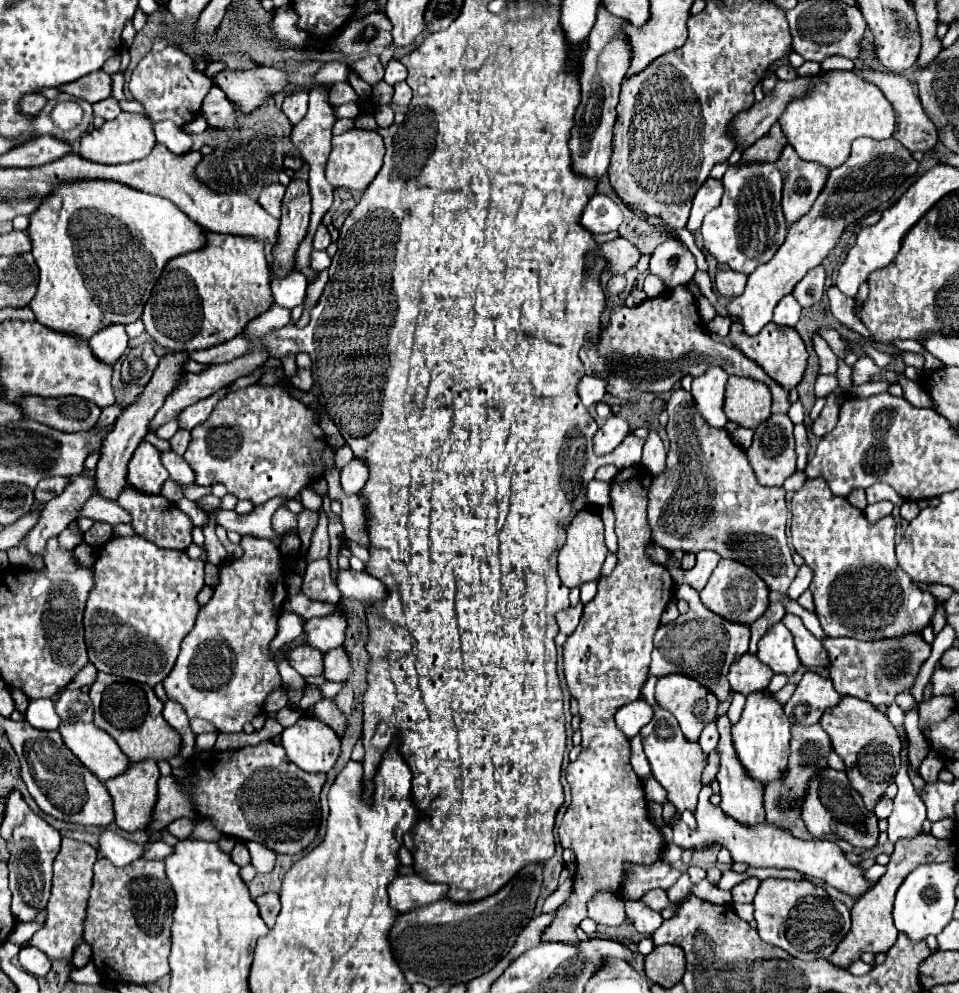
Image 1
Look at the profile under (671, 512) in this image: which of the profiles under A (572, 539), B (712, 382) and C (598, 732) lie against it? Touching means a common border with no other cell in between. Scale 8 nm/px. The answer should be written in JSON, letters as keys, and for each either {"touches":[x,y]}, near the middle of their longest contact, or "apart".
{"A":"apart","B":{"touches":[702,413]},"C":{"touches":[646,511]}}

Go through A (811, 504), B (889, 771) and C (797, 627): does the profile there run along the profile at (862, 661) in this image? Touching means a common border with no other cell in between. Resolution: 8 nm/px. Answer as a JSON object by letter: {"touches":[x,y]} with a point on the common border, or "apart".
{"A":{"touches":[874,639]},"B":{"touches":[859,699]},"C":{"touches":[824,652]}}

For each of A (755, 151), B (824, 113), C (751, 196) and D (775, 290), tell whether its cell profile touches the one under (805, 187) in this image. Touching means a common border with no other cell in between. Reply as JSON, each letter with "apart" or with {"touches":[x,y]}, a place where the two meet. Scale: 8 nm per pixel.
{"A":{"touches":[781,152]},"B":{"touches":[807,160]},"C":{"touches":[781,195]},"D":{"touches":[813,202]}}

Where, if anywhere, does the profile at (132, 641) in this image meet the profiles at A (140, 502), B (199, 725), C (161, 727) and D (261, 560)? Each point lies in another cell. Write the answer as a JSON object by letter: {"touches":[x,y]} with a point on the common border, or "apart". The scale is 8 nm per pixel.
{"A":{"touches":[158,545]},"B":"apart","C":{"touches":[126,678]},"D":{"touches":[180,645]}}

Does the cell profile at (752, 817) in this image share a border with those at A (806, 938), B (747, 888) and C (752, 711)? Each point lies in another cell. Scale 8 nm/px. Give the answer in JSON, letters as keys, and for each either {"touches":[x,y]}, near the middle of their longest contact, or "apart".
{"A":"apart","B":"apart","C":{"touches":[739,758]}}

